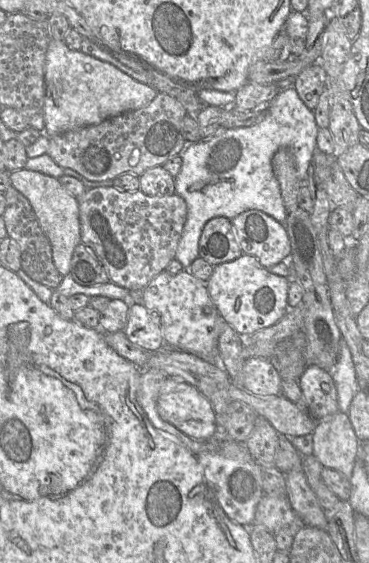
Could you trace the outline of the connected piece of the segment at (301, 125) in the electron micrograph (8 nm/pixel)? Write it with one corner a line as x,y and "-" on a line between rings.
286,86
266,105
265,117
259,124
231,129
220,128
209,140
187,142
187,146
180,154
181,170
175,177
175,193
181,196
187,205
187,218
175,256
183,266
183,270
189,270
192,262
199,257
199,239
205,224
212,218
225,217
232,220
244,211
256,209
284,225
288,213
281,196
279,182
273,172
272,157
281,147
289,148
295,156
298,179
301,185
307,186
307,170
317,148
318,130
314,112
303,103
294,87

